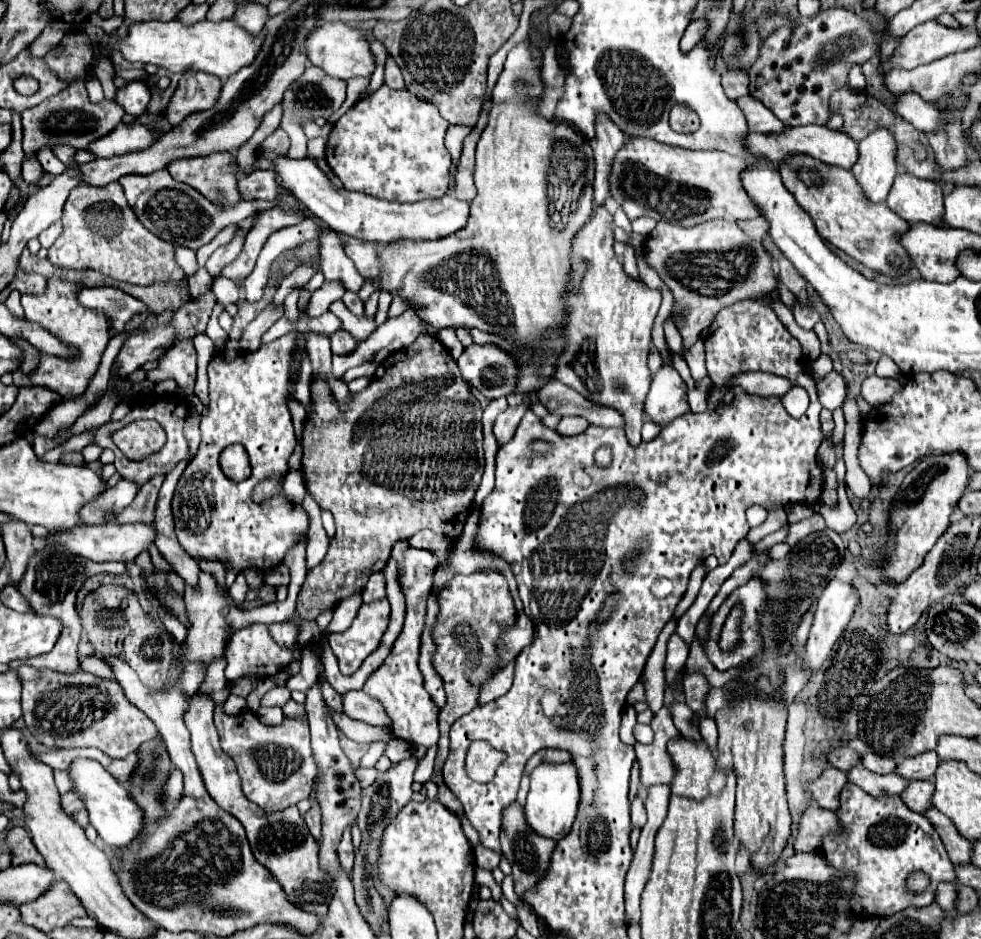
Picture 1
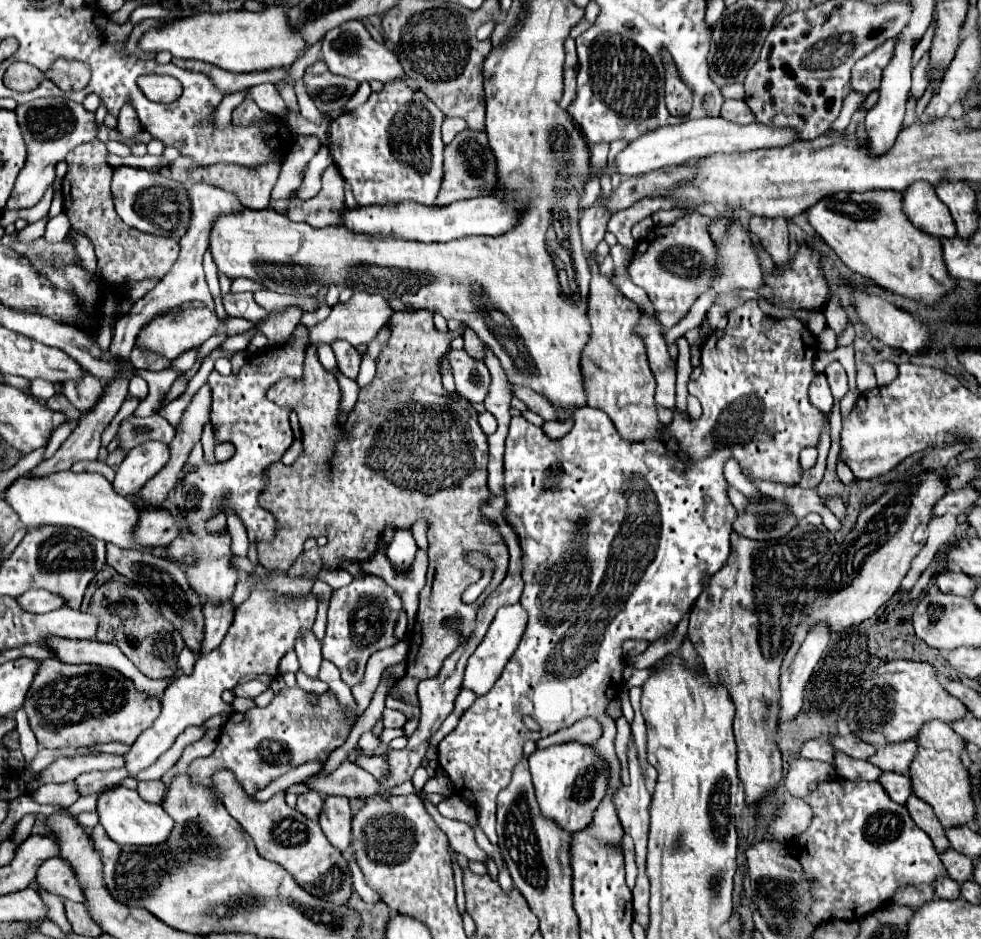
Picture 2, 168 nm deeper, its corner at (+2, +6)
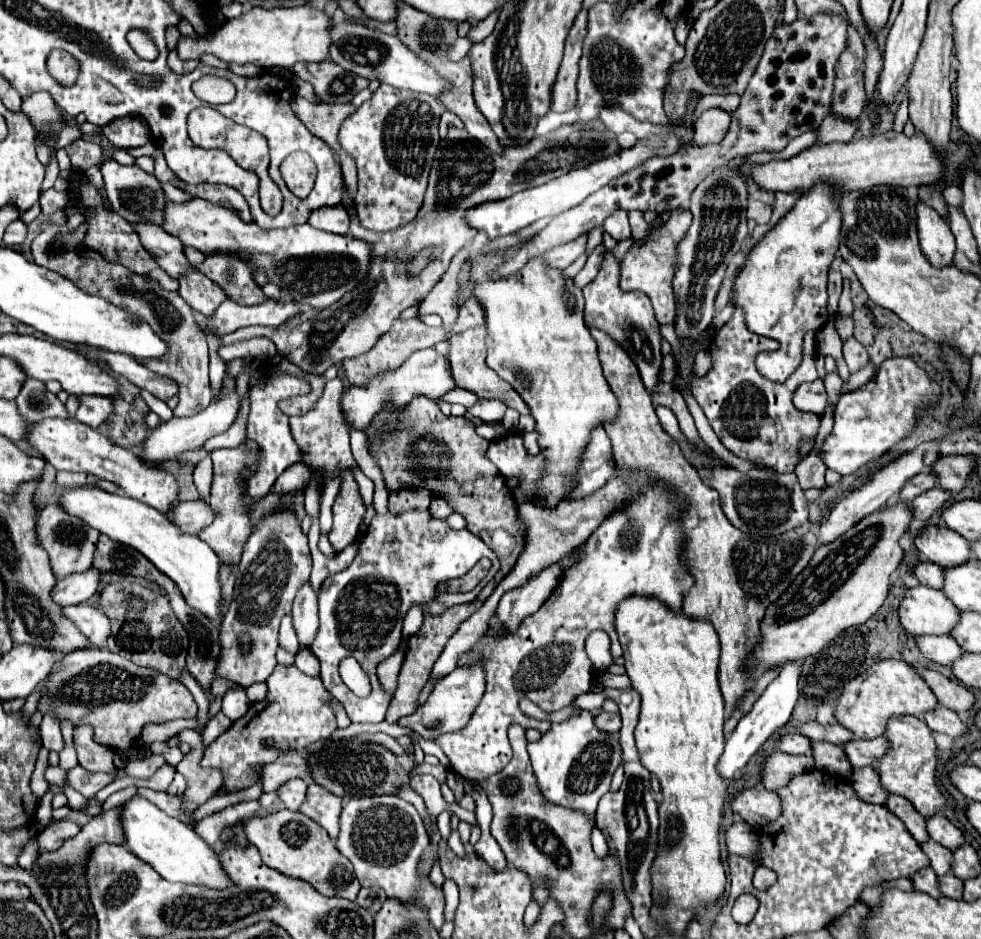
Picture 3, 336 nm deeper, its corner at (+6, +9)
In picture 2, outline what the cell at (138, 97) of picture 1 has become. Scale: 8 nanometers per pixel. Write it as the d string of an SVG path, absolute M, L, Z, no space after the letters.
M125 104L121 114L119 114L119 124L117 124L117 130L119 134L127 140L127 138L133 138L137 134L143 132L143 126L139 124L139 118L137 118L137 112L131 108L131 104Z

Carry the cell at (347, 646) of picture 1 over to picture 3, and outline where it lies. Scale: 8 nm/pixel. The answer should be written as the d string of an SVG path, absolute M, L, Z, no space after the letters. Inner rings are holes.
M427 511L373 517L355 561L345 571L323 581L319 593L319 633L315 637L315 645L311 645L311 651L321 661L323 685L345 707L353 723L381 723L385 719L391 697L383 693L375 667L399 647L401 625L409 607L413 603L429 603L431 613L441 613L443 607L469 603L497 571L499 559L479 537L467 529L453 531L445 521L431 521ZM483 557L493 565L487 577L473 591L443 593L439 597L433 595L437 583L465 575ZM347 655L355 657L371 679L371 693L367 697L357 697L339 677L339 661Z

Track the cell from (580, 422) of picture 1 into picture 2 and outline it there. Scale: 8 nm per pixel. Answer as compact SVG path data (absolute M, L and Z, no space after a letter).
M553 420L553 422L545 422L543 424L543 432L549 436L549 438L563 438L569 430L573 428L573 420L565 420L565 422L557 422L557 420Z

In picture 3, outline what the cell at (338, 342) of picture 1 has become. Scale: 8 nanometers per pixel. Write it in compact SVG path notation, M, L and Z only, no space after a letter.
M339 365L337 377L327 381L323 397L321 397L321 401L317 401L315 409L303 417L289 417L293 439L301 447L301 451L309 453L309 461L315 471L315 479L321 479L321 481L325 475L331 475L333 471L343 471L343 469L349 469L355 465L355 459L349 449L349 427L347 427L347 419L343 417L343 409L341 409L341 399L347 391L345 383L347 383L345 367Z

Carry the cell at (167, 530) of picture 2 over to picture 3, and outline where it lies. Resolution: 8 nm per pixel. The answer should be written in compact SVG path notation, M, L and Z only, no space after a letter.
M189 501L189 503L177 503L167 511L167 517L171 523L179 527L181 533L197 535L203 527L211 525L213 513L209 503L205 501Z

